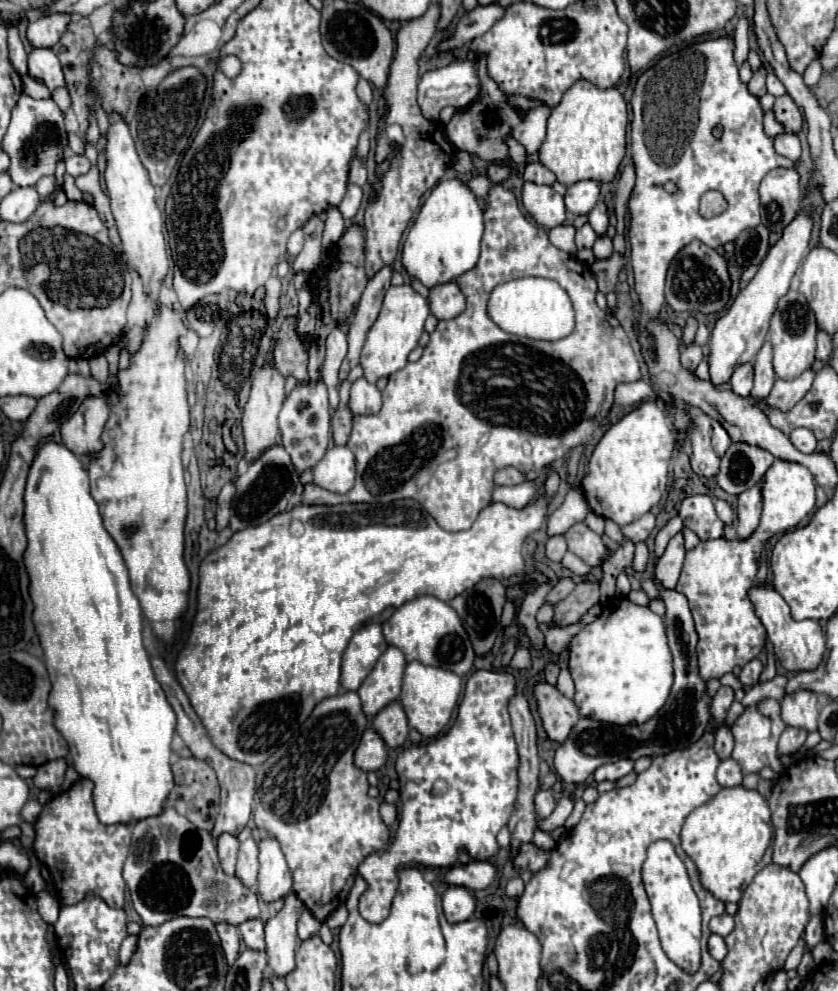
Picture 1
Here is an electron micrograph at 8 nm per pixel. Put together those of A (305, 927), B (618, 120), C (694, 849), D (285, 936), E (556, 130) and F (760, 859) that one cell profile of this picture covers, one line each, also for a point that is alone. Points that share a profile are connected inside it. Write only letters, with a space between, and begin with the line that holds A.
A
B E
C F
D

